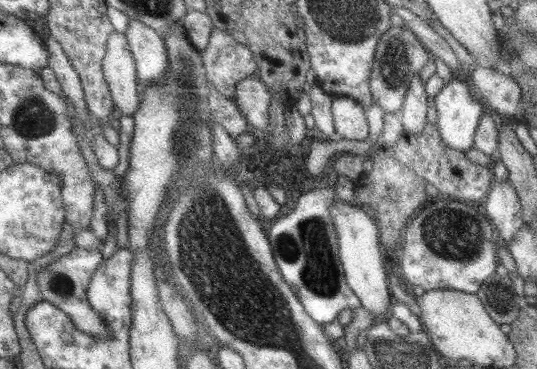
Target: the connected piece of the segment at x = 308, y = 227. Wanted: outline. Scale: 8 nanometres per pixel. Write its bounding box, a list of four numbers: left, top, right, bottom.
[266,184,360,325]

